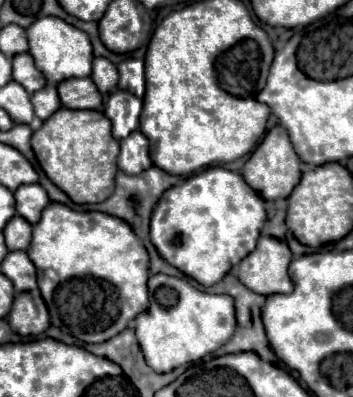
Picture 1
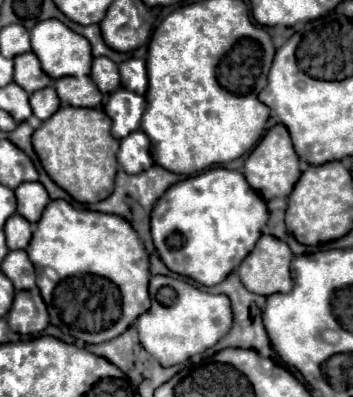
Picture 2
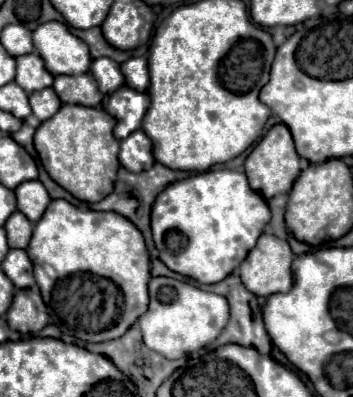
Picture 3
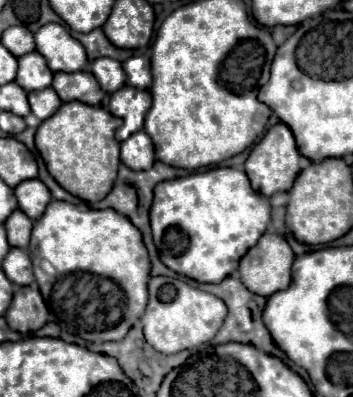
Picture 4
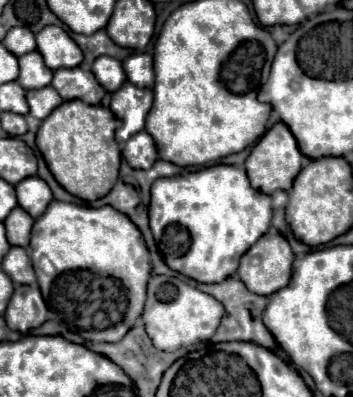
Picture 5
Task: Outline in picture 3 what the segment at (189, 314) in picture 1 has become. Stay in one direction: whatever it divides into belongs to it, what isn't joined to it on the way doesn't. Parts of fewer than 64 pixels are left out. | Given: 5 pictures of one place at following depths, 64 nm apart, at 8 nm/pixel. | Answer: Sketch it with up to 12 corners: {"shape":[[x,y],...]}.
{"shape":[[150,280],[138,324],[150,350],[176,360],[212,344],[224,296]]}

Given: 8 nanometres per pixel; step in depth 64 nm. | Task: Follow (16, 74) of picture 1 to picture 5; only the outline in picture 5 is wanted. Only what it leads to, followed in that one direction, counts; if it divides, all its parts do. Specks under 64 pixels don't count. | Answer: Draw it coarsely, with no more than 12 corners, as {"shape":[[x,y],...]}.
{"shape":[[40,52],[20,60],[18,84],[24,90],[44,88],[52,82],[52,70]]}

